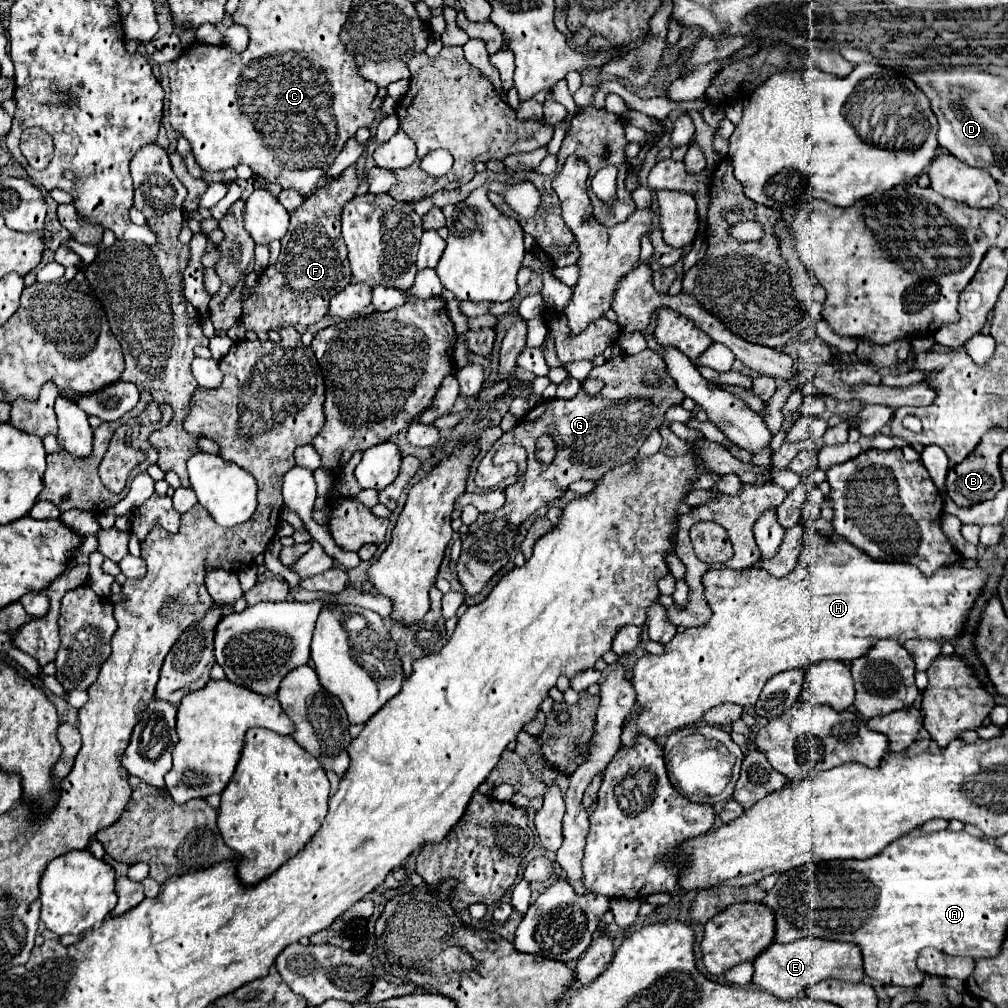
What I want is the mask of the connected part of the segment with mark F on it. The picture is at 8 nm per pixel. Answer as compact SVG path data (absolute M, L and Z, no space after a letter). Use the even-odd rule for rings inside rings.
M349 166L345 168L337 178L333 178L331 182L319 186L313 194L309 194L305 198L305 202L297 208L291 210L291 222L289 222L289 230L287 234L281 238L281 254L279 260L265 268L265 272L259 276L253 294L243 287L241 298L241 322L245 326L245 330L253 330L261 340L267 340L267 332L269 328L279 328L279 326L291 326L291 324L301 324L301 326L309 326L319 322L321 318L325 318L327 310L329 310L329 302L331 298L341 292L349 280L351 280L351 268L349 268L349 260L347 260L347 248L341 236L341 206L347 204L353 196L355 190L359 186L359 178L357 178L357 166Z

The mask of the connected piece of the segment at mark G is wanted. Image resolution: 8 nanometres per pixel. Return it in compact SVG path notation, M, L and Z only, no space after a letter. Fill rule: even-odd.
M643 350L635 356L619 356L603 366L591 370L591 376L605 380L605 388L599 396L589 398L583 390L573 400L545 400L537 406L537 412L529 412L521 424L513 428L513 432L503 434L487 456L481 462L493 462L493 454L501 444L521 444L527 450L527 472L523 482L515 482L507 486L505 506L495 513L481 513L477 520L469 526L469 532L477 532L485 522L495 518L507 518L511 526L523 524L537 508L545 506L547 502L561 498L567 486L575 480L601 480L607 472L629 464L635 460L637 450L649 438L651 430L661 428L663 416L667 408L677 406L683 402L683 392L675 388L671 376L667 376L665 368L661 366L661 356L653 350ZM657 372L659 384L647 386L645 374ZM541 434L551 434L557 442L557 456L553 464L543 466L535 460L535 440Z

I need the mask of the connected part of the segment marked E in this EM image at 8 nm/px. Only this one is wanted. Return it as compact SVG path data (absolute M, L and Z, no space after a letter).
M799 938L789 944L775 942L753 962L753 968L755 968L753 982L781 1000L795 998L803 988L827 978L847 982L861 982L865 978L863 956L857 944L821 940L821 938Z

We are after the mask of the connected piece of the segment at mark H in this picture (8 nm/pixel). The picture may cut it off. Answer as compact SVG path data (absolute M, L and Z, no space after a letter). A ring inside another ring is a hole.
M809 518L803 526L803 550L799 562L793 572L783 578L775 578L757 566L747 570L707 570L703 574L705 600L713 614L703 626L693 626L687 628L687 632L675 634L663 654L643 654L637 660L631 684L637 692L637 702L643 704L643 712L625 726L621 736L623 744L631 744L635 732L643 732L651 738L667 736L683 726L699 722L701 716L717 704L735 702L743 708L753 706L763 684L777 672L807 668L807 664L821 660L851 662L865 656L875 642L883 638L899 642L911 638L959 638L967 616L989 578L985 568L965 568L959 564L943 566L933 576L925 576L913 564L881 562L859 552L857 546L849 544L833 530L833 524L823 518Z

